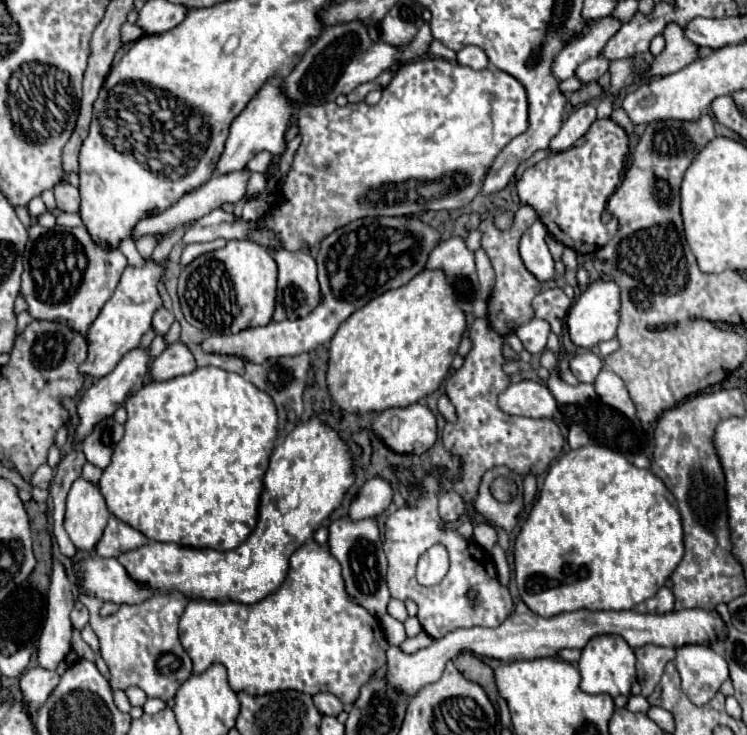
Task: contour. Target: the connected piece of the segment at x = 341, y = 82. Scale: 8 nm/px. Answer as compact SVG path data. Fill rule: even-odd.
M361 21L325 27L321 37L307 49L307 53L295 65L295 69L281 81L281 89L287 95L287 99L293 103L295 111L305 105L325 105L329 101L335 101L337 95L347 95L357 85L377 79L379 73L387 71L393 65L393 61L409 61L409 59L425 57L431 39L433 35L429 23L425 23L419 29L415 41L401 47L393 47L383 41L373 43L369 39L367 27Z

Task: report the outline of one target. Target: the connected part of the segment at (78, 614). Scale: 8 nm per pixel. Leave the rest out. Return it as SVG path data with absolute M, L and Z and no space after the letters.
M81 601L75 603L73 613L71 613L71 621L73 621L75 629L83 629L89 623L89 611L87 611L87 607Z

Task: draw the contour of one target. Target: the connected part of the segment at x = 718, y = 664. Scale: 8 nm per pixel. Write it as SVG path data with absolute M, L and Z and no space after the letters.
M683 645L677 649L675 667L681 675L681 689L695 705L713 697L713 685L729 679L727 661L709 645Z

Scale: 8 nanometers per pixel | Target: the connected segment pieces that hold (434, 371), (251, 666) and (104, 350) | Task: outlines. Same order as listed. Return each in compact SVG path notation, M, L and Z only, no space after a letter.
M423 269L407 285L391 289L369 301L339 327L329 343L327 387L333 401L349 413L381 413L391 407L407 407L417 403L437 391L447 377L465 329L467 317L459 307L453 281L441 269Z
M313 539L291 555L291 567L285 583L275 593L253 605L191 599L179 621L179 639L193 661L195 673L203 673L213 663L223 663L229 671L229 685L233 691L247 691L251 695L285 689L309 695L325 691L333 693L343 705L353 705L359 697L359 689L383 669L385 651L389 647L379 621L365 607L357 605L345 591L341 565L331 555L329 543L319 545Z
M151 259L145 261L145 267L127 267L123 271L113 297L103 305L99 317L91 323L87 331L87 341L89 341L87 359L79 365L79 373L83 377L99 379L111 373L121 361L121 357L139 345L143 333L151 329L153 313L163 305L157 291L157 281L161 281L163 277L165 277L165 267L153 263Z

